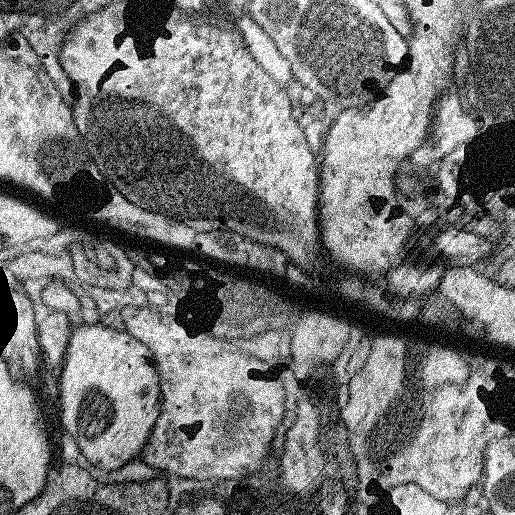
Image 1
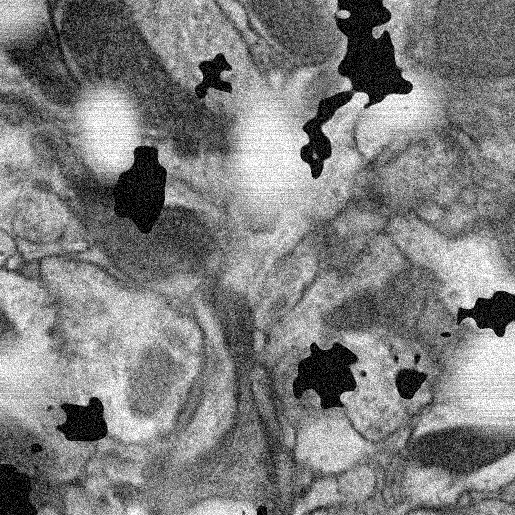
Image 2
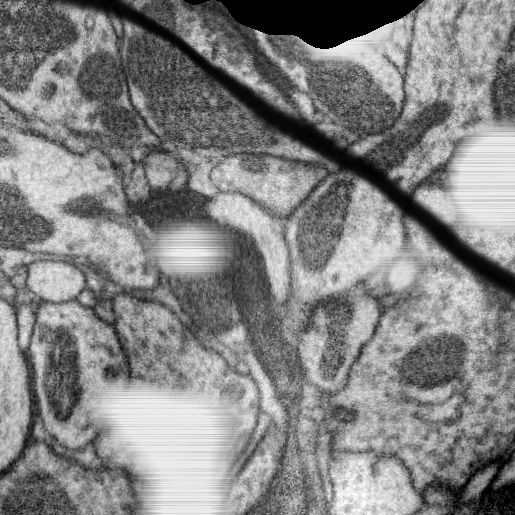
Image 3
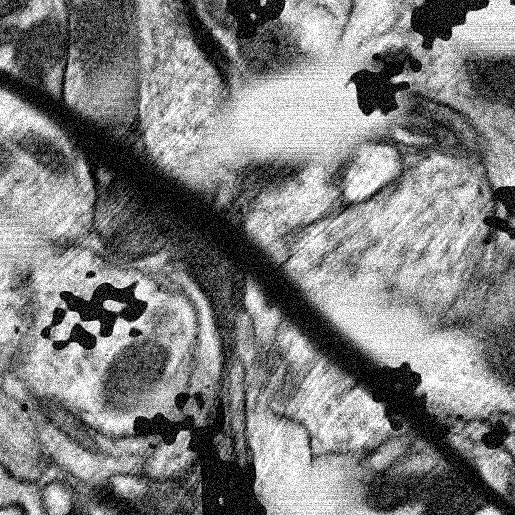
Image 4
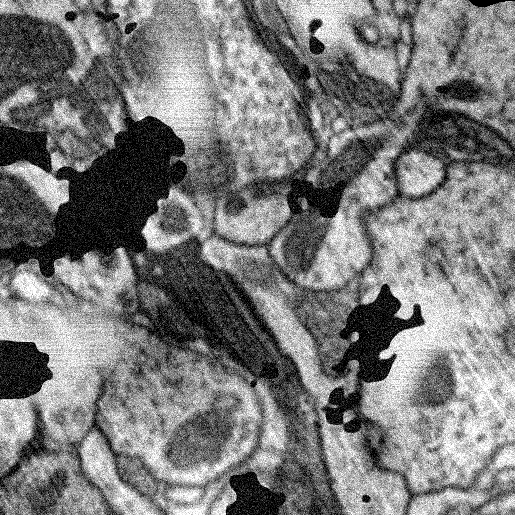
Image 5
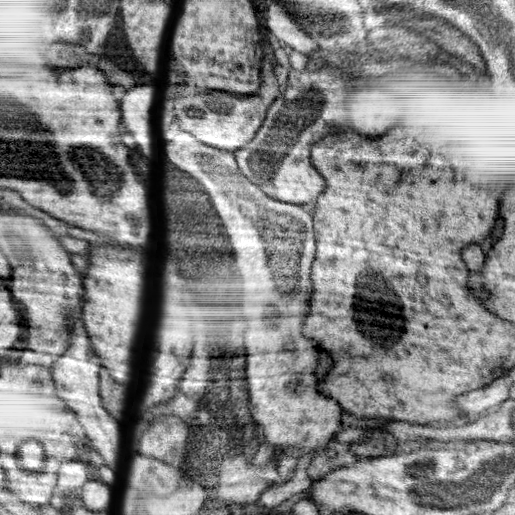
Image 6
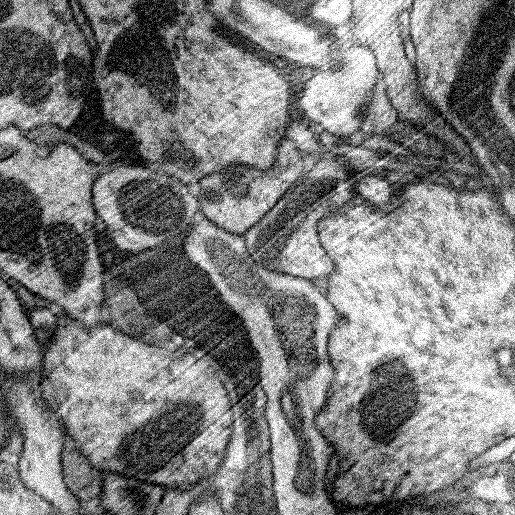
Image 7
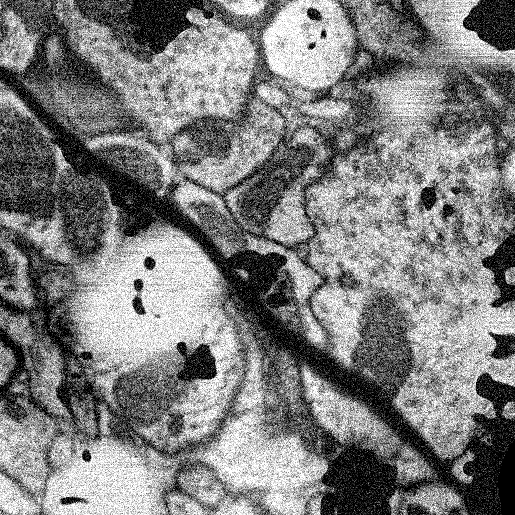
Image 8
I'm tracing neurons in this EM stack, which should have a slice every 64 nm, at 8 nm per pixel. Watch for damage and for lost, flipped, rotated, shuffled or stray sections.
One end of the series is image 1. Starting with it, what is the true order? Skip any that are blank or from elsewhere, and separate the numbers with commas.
1, 2, 3, 4, 5, 6, 7, 8

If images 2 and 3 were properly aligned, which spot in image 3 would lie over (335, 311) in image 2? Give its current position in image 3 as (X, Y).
(403, 365)

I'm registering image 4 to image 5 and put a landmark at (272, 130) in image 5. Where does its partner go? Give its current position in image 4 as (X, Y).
(190, 129)

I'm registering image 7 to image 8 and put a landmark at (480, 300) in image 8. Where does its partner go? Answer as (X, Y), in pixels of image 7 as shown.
(481, 350)

